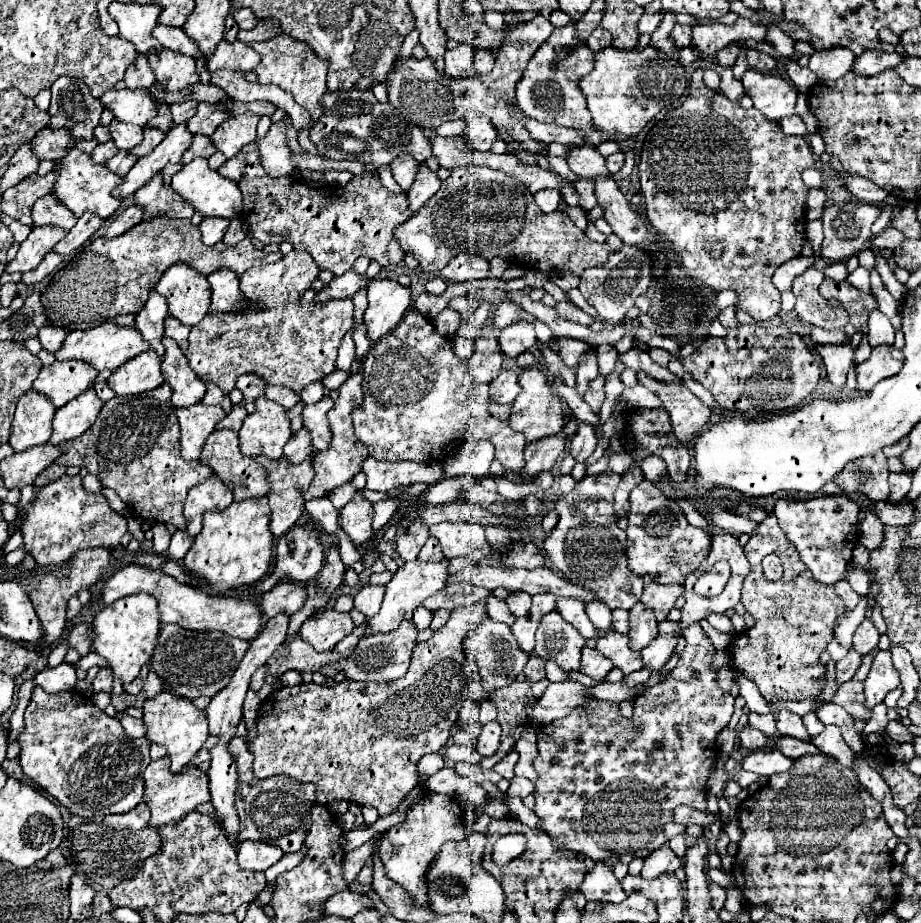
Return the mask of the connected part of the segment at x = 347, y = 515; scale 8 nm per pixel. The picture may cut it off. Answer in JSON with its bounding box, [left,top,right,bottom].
[339,494,373,546]

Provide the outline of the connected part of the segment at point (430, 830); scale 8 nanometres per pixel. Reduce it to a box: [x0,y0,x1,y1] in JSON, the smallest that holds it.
[379,792,467,904]

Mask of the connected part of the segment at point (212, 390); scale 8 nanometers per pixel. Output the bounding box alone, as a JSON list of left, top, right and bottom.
[201,384,231,412]

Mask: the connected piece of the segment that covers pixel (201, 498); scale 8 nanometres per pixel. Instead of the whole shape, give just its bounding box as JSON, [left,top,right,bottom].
[183,476,233,538]

